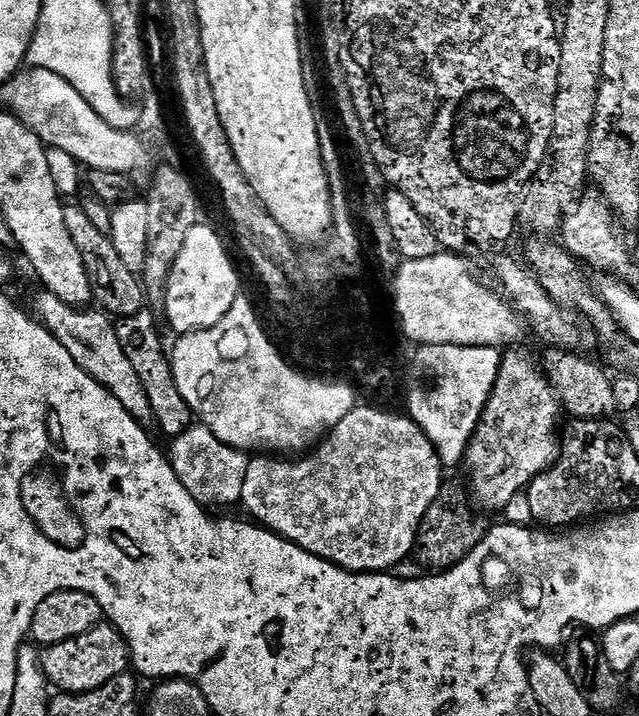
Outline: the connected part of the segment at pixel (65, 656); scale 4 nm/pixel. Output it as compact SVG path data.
M102 622L78 638L47 645L39 653L39 668L47 683L52 686L57 684L61 693L93 692L106 686L116 676L123 676L129 671L128 643L111 623Z

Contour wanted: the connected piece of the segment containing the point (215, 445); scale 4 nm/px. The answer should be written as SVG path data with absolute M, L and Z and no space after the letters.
M196 422L182 435L171 441L172 469L178 474L182 486L202 506L208 504L236 504L242 494L242 482L246 482L249 453L226 446L205 424Z

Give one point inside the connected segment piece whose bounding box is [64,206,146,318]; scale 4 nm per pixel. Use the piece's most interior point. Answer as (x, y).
(121, 291)

